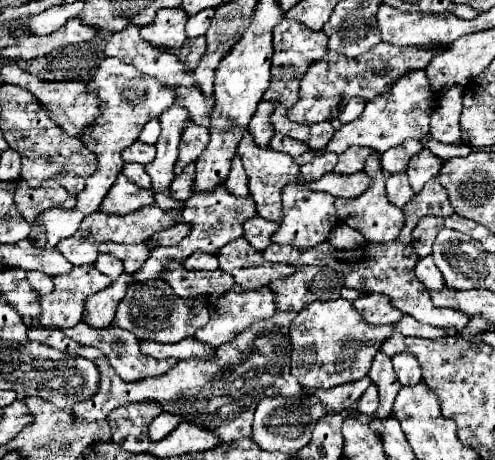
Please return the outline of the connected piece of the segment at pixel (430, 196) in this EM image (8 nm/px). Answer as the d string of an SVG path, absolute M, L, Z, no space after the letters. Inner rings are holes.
M431 179L425 187L403 207L405 225L397 237L399 243L411 243L411 231L423 215L453 215L453 207L449 201L447 189L439 183L439 179Z

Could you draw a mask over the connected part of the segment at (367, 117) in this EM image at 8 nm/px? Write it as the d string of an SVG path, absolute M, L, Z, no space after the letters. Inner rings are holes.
M415 69L405 75L401 75L397 81L391 83L391 87L377 95L375 99L367 101L365 111L351 123L343 125L335 135L331 137L327 151L343 153L351 145L367 145L371 149L377 149L383 153L385 149L391 149L395 145L401 145L405 139L423 139L431 133L431 113L439 103L439 93L431 87L425 69Z

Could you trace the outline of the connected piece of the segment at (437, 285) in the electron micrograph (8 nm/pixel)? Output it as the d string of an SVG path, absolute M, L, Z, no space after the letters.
M431 255L417 261L417 265L415 265L415 275L417 275L417 279L419 279L429 291L445 289L445 279L443 279L441 271L437 269L437 265L433 263L433 257L431 257Z

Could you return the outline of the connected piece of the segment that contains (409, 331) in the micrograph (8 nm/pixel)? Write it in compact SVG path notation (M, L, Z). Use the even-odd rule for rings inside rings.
M403 317L397 325L393 325L393 329L397 329L399 333L405 333L405 335L413 335L413 337L425 337L425 339L445 339L447 337L447 331L445 329L439 329L439 327L431 327L431 325L421 325L417 319L413 317Z

